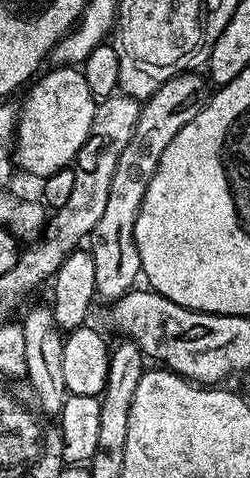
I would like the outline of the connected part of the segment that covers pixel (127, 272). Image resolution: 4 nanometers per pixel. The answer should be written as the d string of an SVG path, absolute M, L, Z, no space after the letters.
M182 72L163 83L150 98L144 99L135 132L127 148L123 148L119 164L115 164L115 176L111 176L111 189L107 196L107 209L103 211L99 224L95 224L91 235L97 298L105 301L105 304L112 304L129 293L142 277L139 248L135 244L135 220L139 216L143 196L147 196L151 176L155 176L167 144L179 136L179 128L183 128L183 124L195 120L203 102L201 93L205 86L207 87L206 79L200 73Z

